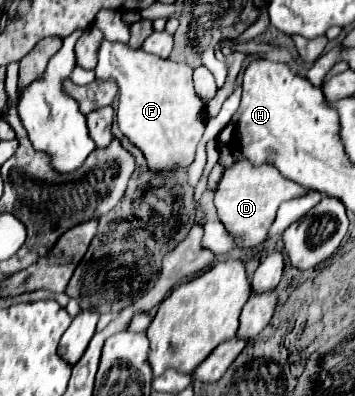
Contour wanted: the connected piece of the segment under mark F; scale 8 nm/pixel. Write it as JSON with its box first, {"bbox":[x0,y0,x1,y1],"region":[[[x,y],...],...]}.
{"bbox":[96,40,204,174],"region":[[[104,40],[98,52],[96,78],[114,78],[118,82],[118,128],[134,146],[142,150],[152,174],[190,168],[190,164],[194,162],[196,146],[204,134],[204,102],[194,90],[192,68],[188,64],[176,64],[172,60],[162,60],[158,56],[146,54],[144,50],[132,50],[128,44],[110,44],[108,40]]]}

